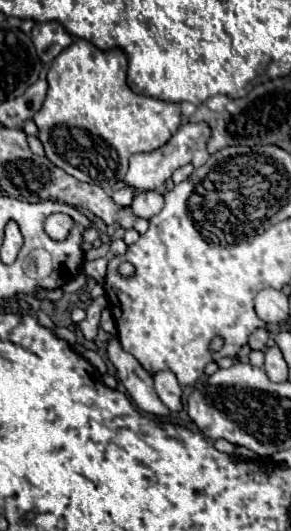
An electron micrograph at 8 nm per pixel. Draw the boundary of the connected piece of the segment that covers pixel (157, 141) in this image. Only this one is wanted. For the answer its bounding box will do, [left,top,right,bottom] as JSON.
[35,39,181,191]

